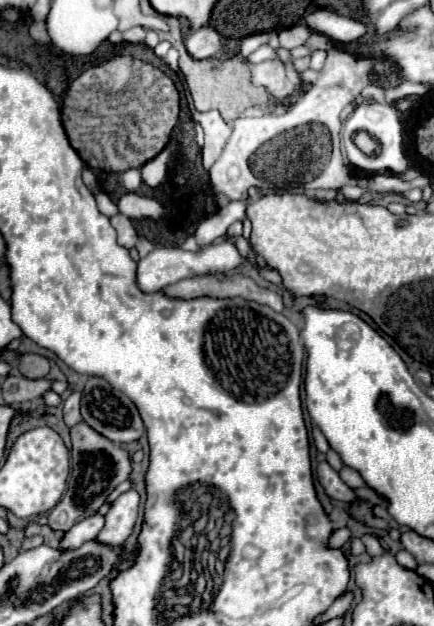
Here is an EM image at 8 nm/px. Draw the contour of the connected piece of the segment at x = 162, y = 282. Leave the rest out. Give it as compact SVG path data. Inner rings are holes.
M223 242L217 246L205 246L197 252L187 252L181 248L155 248L149 256L141 258L137 264L137 284L145 292L157 292L163 290L165 286L171 286L173 282L179 282L189 276L205 276L205 274L217 274L217 272L227 272L243 264L245 260L239 256L237 248L231 242Z

